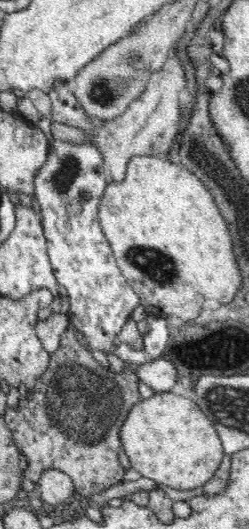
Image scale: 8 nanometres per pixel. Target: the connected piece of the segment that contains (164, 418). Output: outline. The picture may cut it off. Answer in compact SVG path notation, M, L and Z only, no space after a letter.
M171 391L155 393L151 401L141 399L121 429L121 441L137 473L157 487L171 487L191 495L203 491L217 477L227 455L215 425L199 405Z

